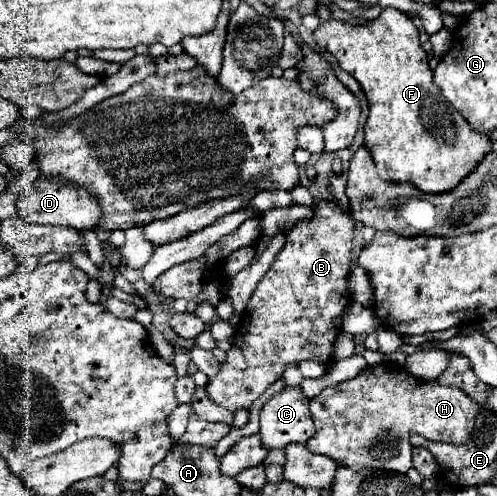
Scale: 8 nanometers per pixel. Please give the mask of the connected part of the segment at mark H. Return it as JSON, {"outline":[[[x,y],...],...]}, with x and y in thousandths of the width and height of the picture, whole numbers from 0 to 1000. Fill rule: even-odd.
{"outline":[[[767,730],[759,738],[738,738],[722,758],[694,766],[674,778],[658,778],[626,810],[626,839],[634,851],[634,879],[618,891],[622,911],[650,915],[706,948],[783,948],[815,956],[831,944],[831,899],[823,875],[843,875],[859,887],[932,895],[952,871],[952,855],[968,835],[968,819],[956,815],[940,794],[928,794],[915,778],[887,778],[879,766],[839,766],[811,738]]]}

